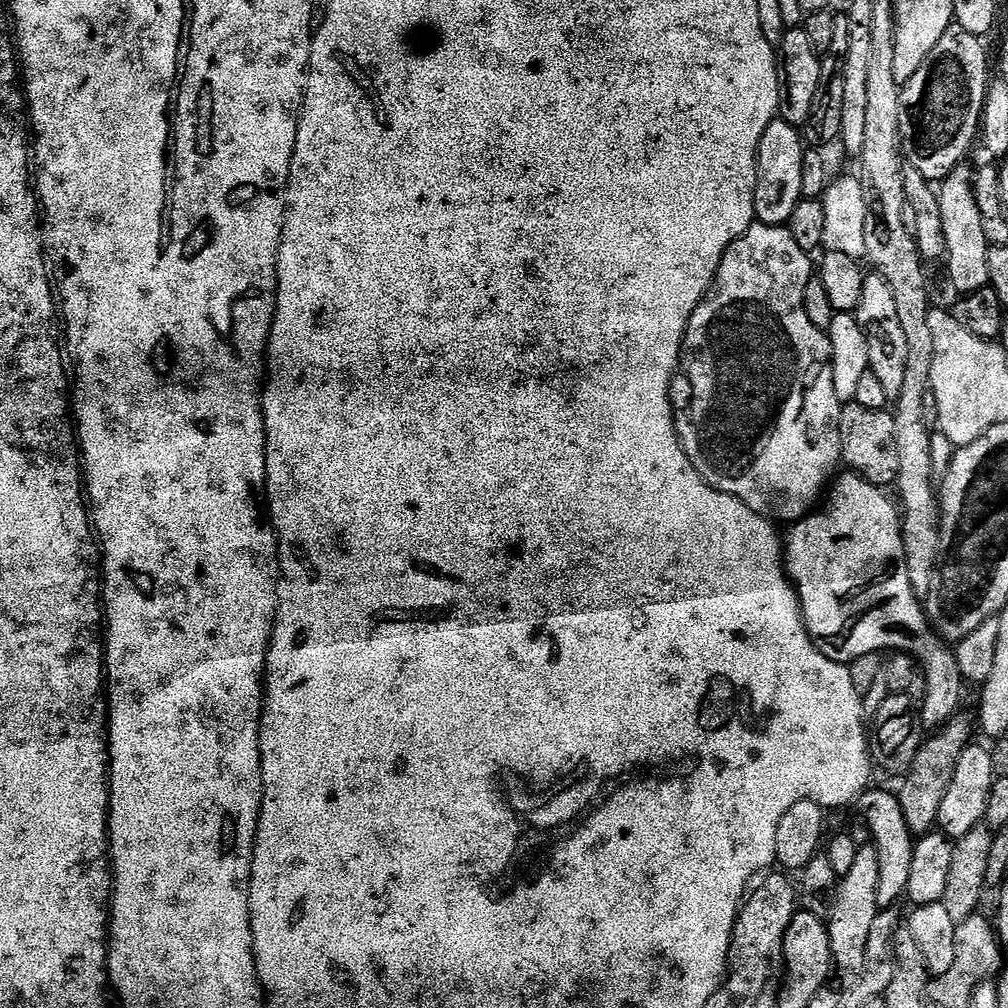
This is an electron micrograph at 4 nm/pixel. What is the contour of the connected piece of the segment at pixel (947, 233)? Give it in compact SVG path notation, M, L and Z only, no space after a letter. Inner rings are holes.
M968 166L955 168L938 184L938 210L942 210L942 234L948 280L957 288L957 293L967 294L989 287L988 249L986 226L982 226L982 214L978 210L976 195L972 189L973 169Z

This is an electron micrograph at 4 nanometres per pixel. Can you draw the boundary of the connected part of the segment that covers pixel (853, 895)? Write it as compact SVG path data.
M869 846L858 850L858 858L846 875L839 877L836 897L834 898L834 906L832 914L827 921L828 933L830 934L830 946L834 957L834 964L837 969L840 968L844 972L859 973L867 954L870 940L870 928L876 915L880 913L881 906L876 895L878 894L878 854L875 847Z

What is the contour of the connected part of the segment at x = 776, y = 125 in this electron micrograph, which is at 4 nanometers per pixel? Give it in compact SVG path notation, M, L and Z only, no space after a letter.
M774 119L766 126L760 143L760 159L756 177L756 220L762 224L787 225L794 206L803 197L803 166L806 141L801 129L785 120Z

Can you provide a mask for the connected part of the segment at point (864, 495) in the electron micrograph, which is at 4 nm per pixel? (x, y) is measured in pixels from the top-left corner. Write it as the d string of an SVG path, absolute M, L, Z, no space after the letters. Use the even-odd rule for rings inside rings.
M848 470L843 474L835 477L834 483L831 485L830 491L827 493L826 499L823 501L819 510L813 511L804 517L803 520L797 520L791 525L792 528L788 532L788 540L782 544L782 563L784 571L789 580L792 581L792 587L796 590L796 597L800 600L800 609L802 610L802 618L804 625L816 648L826 658L830 658L839 664L851 664L853 660L862 658L862 654L907 654L918 661L919 671L922 673L922 684L924 680L924 688L928 691L928 697L924 700L924 705L919 705L918 715L920 723L925 729L935 730L940 728L946 721L952 719L961 711L960 699L964 696L964 688L966 681L958 670L958 662L956 661L956 653L945 641L941 640L933 630L928 618L925 605L922 603L921 597L914 594L914 590L910 586L910 570L906 570L906 554L904 553L904 534L902 531L902 516L898 511L897 505L887 496L883 487L872 484L869 480L864 480L855 472Z

